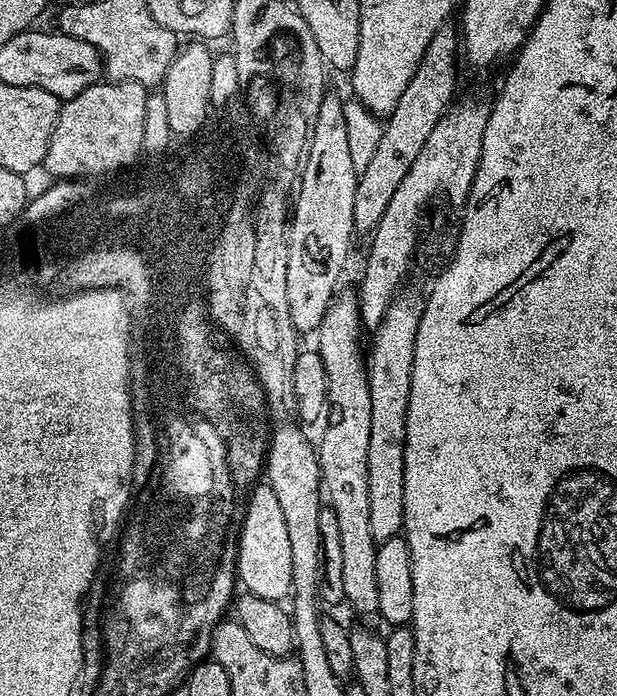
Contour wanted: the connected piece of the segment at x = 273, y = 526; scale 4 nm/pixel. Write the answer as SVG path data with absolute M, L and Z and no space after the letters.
M257 483L248 494L248 508L244 511L244 525L240 527L236 558L238 580L249 593L258 598L283 601L292 590L290 566L290 538L286 535L286 518L274 490L267 483Z

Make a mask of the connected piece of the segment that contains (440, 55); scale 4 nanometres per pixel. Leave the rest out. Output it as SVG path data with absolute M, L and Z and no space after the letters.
M445 26L430 38L430 46L426 46L426 54L422 54L422 62L414 70L414 78L410 78L410 86L402 90L402 98L398 98L398 106L383 121L383 132L375 147L375 153L366 168L356 178L354 190L354 224L357 233L371 233L382 218L386 206L390 206L390 198L394 198L394 190L410 174L410 166L414 166L414 158L420 156L422 146L426 146L426 138L430 138L434 126L438 126L440 117L448 111L456 92L456 52L461 51L462 40L457 29Z

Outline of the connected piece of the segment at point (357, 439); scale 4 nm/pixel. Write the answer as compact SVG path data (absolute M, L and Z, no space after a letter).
M341 291L333 299L326 310L318 329L320 345L318 351L322 358L322 366L326 370L326 390L328 391L328 407L326 421L328 429L318 440L318 455L320 457L320 478L322 492L326 497L327 507L332 508L338 518L339 537L342 540L342 581L345 591L344 599L347 606L353 608L360 616L373 616L378 613L378 576L374 570L376 561L377 541L370 534L370 482L366 470L366 450L370 448L370 386L368 385L368 370L366 367L366 352L360 349L360 302L355 295Z

